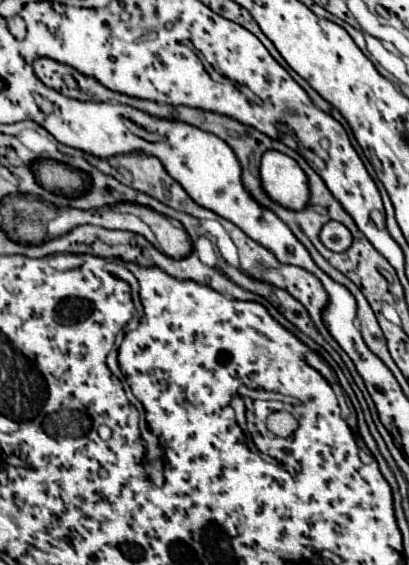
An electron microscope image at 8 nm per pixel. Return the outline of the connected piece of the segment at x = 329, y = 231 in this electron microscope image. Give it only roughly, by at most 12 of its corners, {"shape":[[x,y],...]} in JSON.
{"shape":[[331,220],[323,224],[319,240],[333,252],[351,246],[351,232]]}

